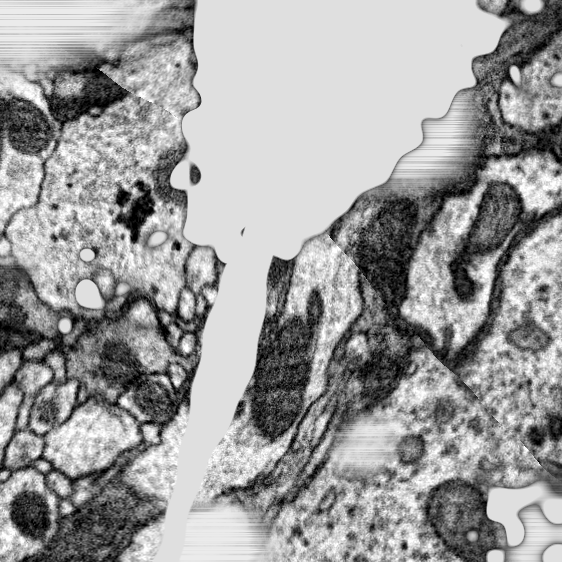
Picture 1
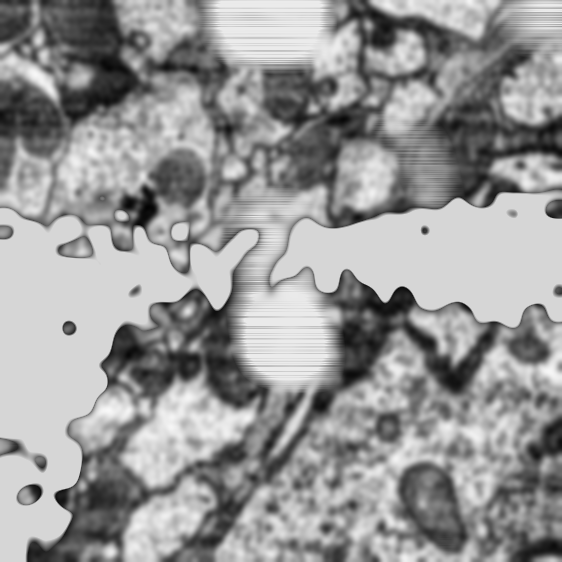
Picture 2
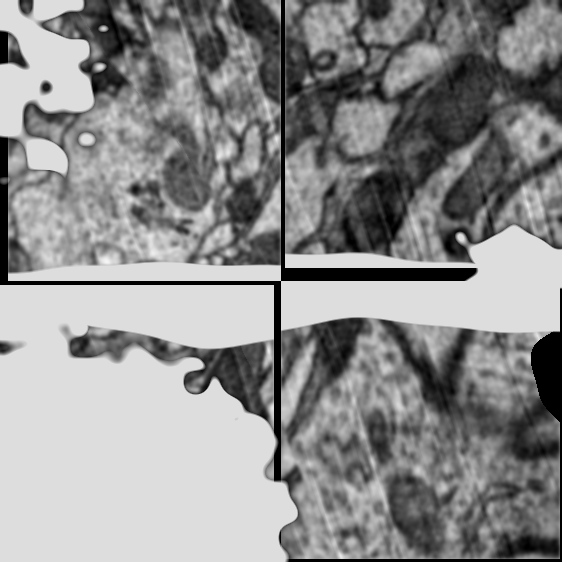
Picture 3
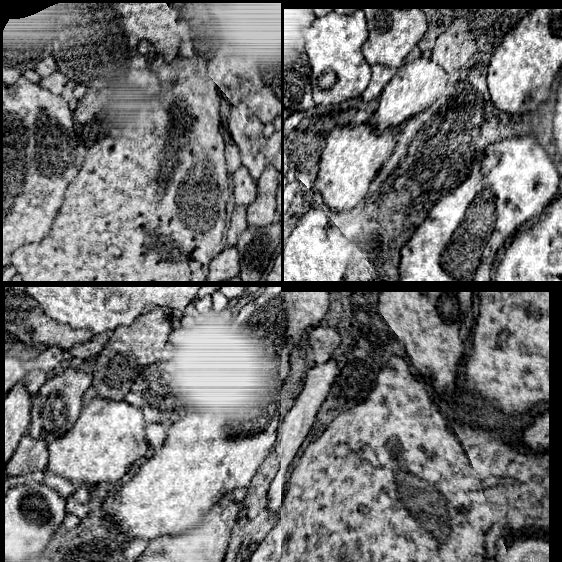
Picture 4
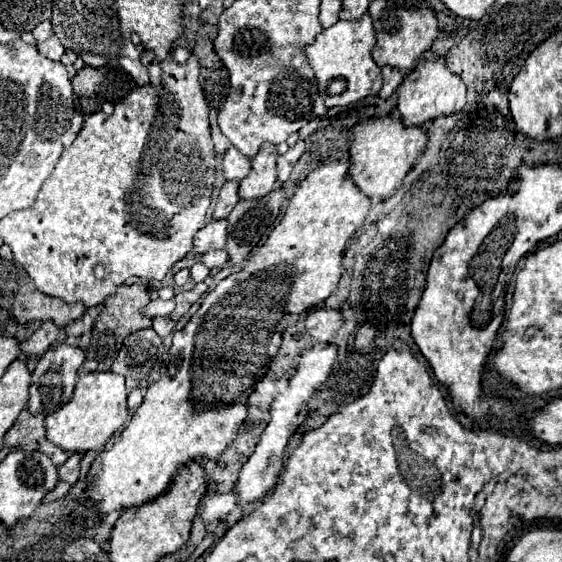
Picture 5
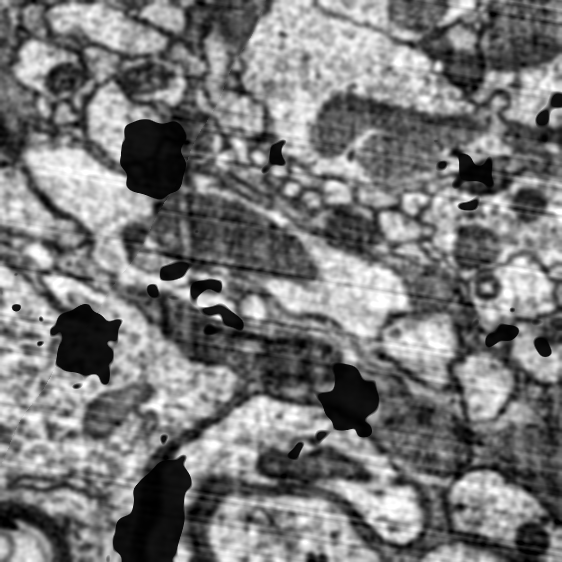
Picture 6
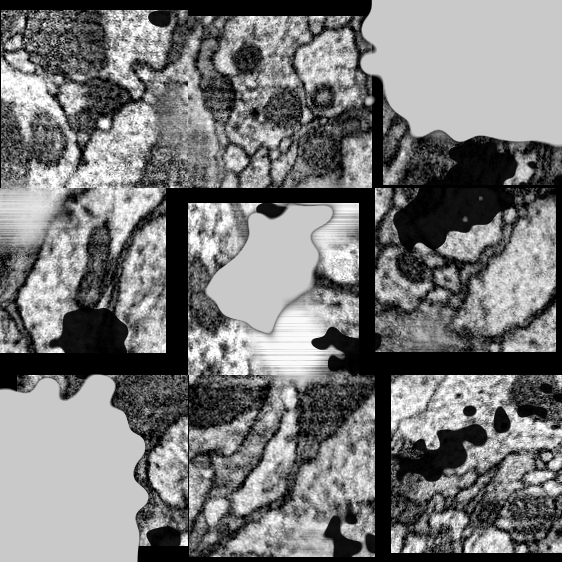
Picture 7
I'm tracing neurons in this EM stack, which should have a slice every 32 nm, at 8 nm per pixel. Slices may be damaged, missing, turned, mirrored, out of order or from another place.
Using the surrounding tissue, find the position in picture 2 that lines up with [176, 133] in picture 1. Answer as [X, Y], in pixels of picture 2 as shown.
[171, 142]

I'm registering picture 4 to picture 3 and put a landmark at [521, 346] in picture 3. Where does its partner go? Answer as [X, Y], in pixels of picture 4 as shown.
[524, 352]

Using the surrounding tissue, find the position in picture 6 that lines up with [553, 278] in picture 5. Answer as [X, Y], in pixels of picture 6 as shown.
[323, 530]

